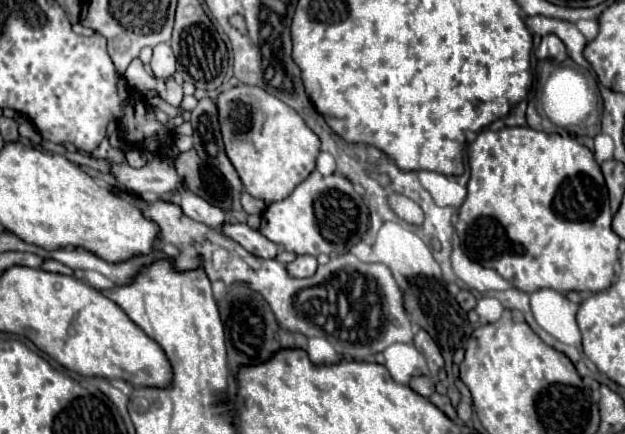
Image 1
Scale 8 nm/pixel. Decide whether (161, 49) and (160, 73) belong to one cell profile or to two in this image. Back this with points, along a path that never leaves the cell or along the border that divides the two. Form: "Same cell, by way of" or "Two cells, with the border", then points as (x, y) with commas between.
Same cell, by way of (161, 61)

